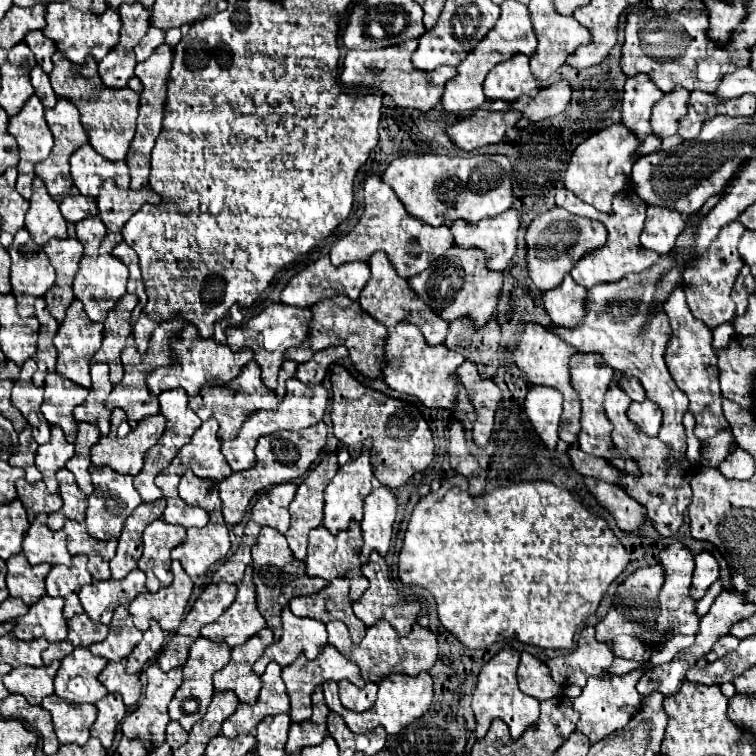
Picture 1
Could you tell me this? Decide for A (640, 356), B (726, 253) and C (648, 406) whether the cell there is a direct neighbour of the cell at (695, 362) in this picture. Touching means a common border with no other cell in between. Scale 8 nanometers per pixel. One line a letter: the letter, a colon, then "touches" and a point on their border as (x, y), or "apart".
A: touches (666, 365)
B: touches (691, 312)
C: apart

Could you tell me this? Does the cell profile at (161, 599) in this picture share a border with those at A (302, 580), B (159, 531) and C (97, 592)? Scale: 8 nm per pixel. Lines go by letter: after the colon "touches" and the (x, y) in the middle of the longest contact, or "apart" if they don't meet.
A: apart
B: touches (168, 585)
C: touches (135, 597)

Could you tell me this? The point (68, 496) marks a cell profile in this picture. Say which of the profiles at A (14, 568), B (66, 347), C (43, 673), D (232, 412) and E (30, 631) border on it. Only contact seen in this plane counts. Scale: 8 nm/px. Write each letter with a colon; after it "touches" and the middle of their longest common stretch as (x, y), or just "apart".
A: apart
B: apart
C: apart
D: apart
E: apart

